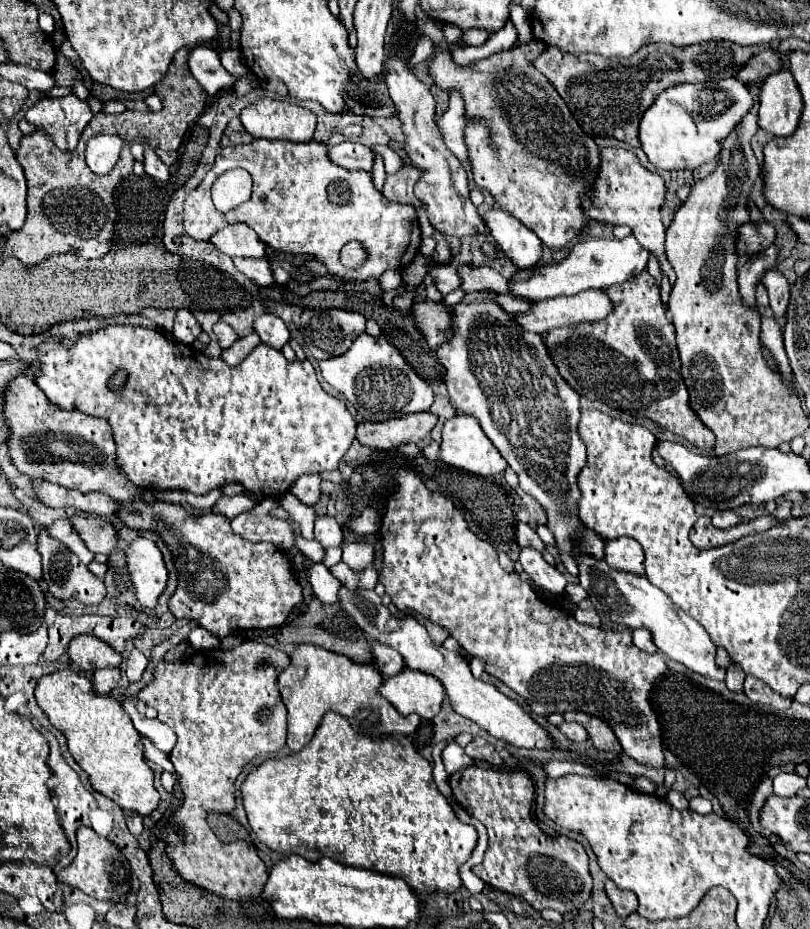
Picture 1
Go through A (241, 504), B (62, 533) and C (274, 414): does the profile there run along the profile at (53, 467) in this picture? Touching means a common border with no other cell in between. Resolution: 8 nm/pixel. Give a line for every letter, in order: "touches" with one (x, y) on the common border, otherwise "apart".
A: touches (220, 515)
B: apart
C: touches (94, 416)

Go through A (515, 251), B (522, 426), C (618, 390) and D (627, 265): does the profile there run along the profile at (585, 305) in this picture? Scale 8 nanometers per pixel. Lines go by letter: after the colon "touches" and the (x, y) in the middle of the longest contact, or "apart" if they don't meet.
A: apart
B: touches (523, 329)
C: touches (586, 320)
D: touches (566, 296)

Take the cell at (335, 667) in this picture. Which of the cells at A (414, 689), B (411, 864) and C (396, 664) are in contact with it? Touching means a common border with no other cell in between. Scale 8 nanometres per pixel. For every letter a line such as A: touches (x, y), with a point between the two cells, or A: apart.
A: touches (393, 704)
B: touches (345, 719)
C: touches (377, 669)

